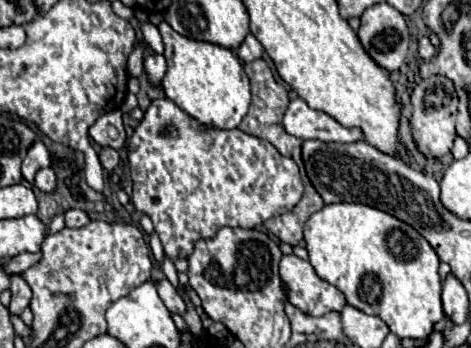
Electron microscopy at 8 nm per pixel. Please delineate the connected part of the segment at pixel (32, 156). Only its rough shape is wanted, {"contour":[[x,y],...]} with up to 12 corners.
{"contour":[[41,140],[29,148],[21,174],[33,184],[41,168],[51,166],[51,154]]}

